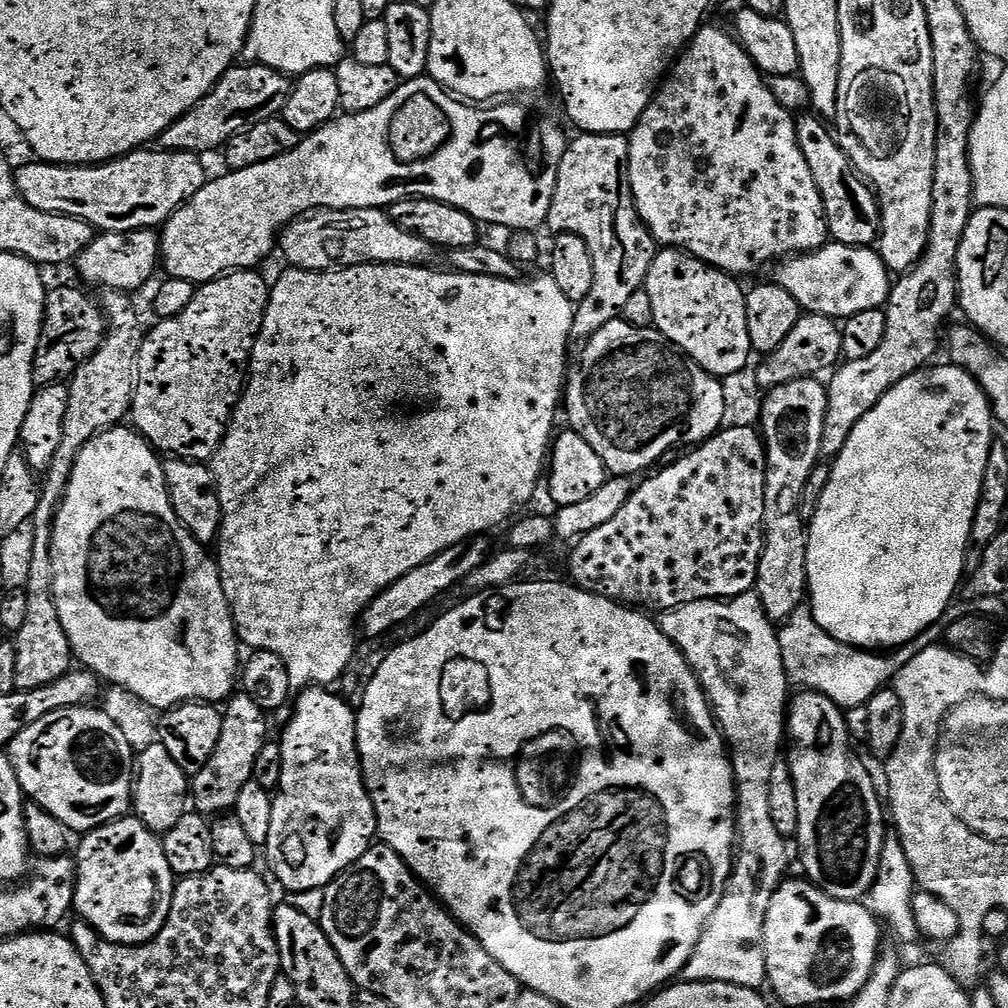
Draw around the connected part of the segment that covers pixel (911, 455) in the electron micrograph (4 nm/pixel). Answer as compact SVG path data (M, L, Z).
M944 362L941 368L932 367L925 366L913 376L898 382L855 424L850 438L846 438L846 446L842 446L842 450L831 461L832 473L829 481L825 490L822 491L817 512L807 525L808 591L806 596L810 601L812 614L818 626L826 634L854 648L893 650L899 648L901 644L909 643L932 623L945 619L944 611L947 610L948 603L958 596L958 589L966 576L965 560L970 549L972 523L979 504L980 492L983 489L987 458L994 443L992 403L988 401L988 395L980 389L980 383L966 370L948 362Z

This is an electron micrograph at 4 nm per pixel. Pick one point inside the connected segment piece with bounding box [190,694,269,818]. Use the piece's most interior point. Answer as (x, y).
(214, 790)

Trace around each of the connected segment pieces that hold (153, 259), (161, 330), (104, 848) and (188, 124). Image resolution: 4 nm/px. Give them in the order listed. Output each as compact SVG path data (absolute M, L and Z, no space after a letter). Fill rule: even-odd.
M155 231L106 232L97 235L74 261L83 283L97 284L100 290L115 290L125 294L136 291L155 274L160 259L160 238Z
M237 270L220 276L216 280L210 280L206 284L199 285L194 298L190 302L190 306L186 306L186 310L182 310L182 314L178 314L169 320L160 320L157 323L157 328L153 332L151 329L145 335L144 344L140 347L140 357L136 363L136 391L132 393L130 420L133 420L131 423L134 425L135 431L139 432L153 448L159 450L161 453L168 452L164 454L181 460L208 462L215 457L216 451L220 448L220 443L223 442L224 434L228 430L228 421L232 419L232 409L236 407L236 403L240 400L240 393L246 387L246 373L250 368L252 351L256 345L260 327L268 309L270 284L269 281L264 281L258 273L259 271L256 270Z
M125 814L100 828L83 833L74 852L76 903L74 912L83 923L115 944L144 944L160 933L172 905L174 877L166 862L161 837L146 827L135 814Z
M240 62L208 91L186 114L182 114L160 136L158 144L166 152L194 152L205 154L223 149L234 134L258 122L280 116L292 93L293 81L285 73L270 66Z

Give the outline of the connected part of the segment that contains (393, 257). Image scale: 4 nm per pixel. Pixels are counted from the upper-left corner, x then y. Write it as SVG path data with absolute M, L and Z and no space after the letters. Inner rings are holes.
M326 208L299 217L283 229L278 240L279 251L284 251L287 262L293 268L305 268L311 272L330 272L337 268L353 268L359 264L415 264L428 266L438 256L438 249L426 238L406 230L382 208Z

